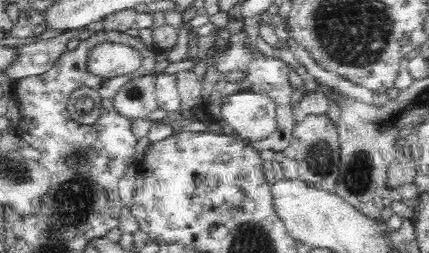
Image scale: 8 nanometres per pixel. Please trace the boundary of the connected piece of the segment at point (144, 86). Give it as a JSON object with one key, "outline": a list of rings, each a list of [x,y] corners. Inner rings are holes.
{"outline":[[[149,74],[122,84],[111,98],[112,110],[131,122],[148,120],[149,114],[159,108],[153,86],[154,77]]]}

